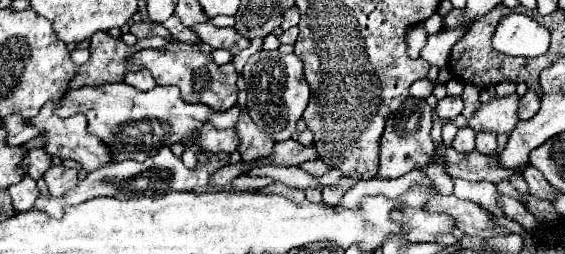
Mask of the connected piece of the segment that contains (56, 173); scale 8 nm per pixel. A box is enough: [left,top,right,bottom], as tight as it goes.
[43,165,77,197]

